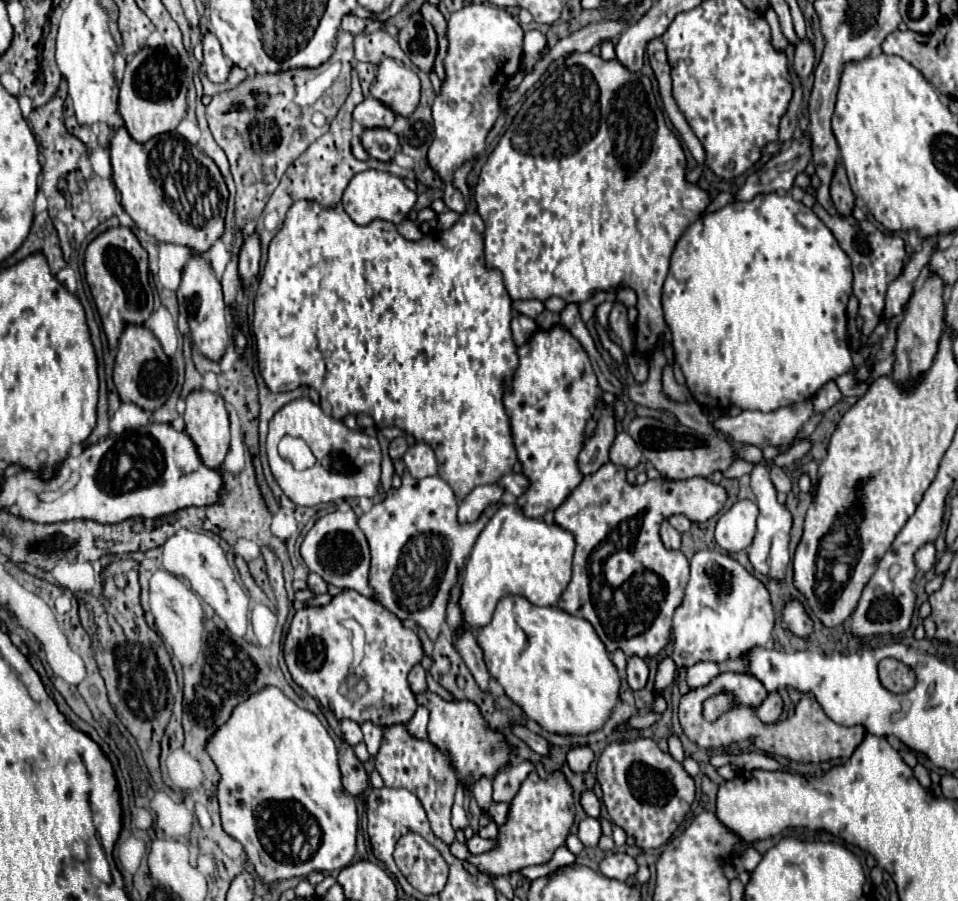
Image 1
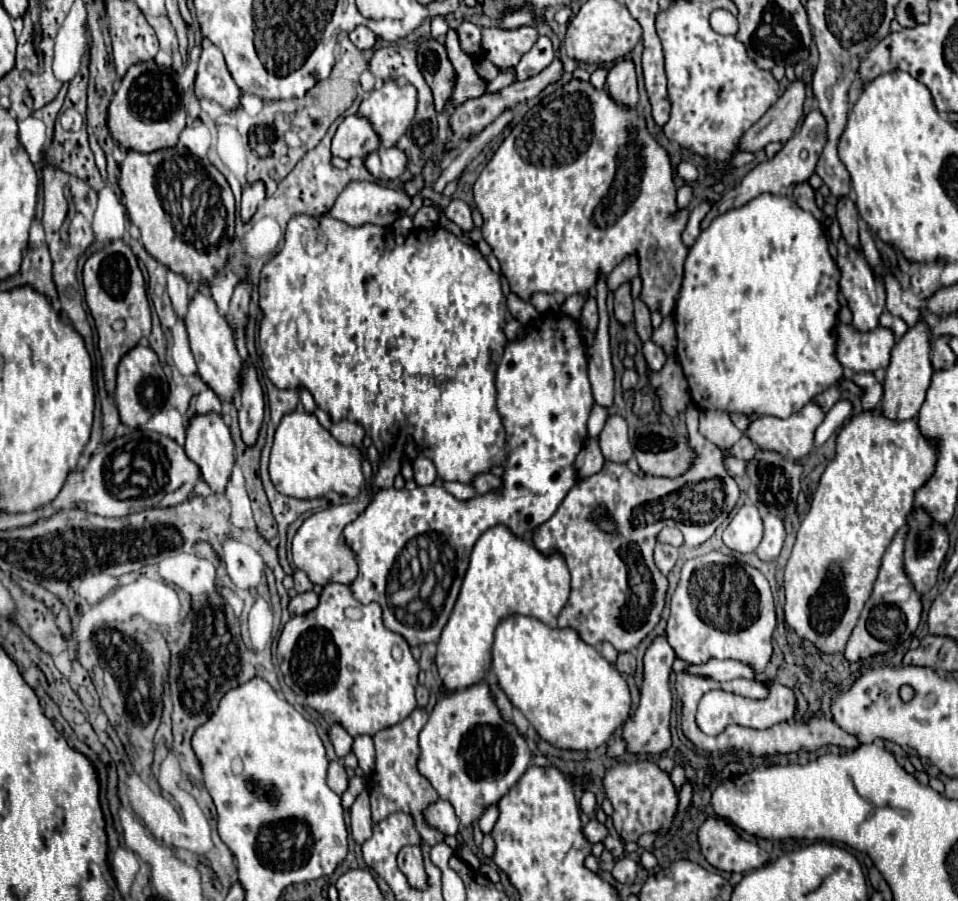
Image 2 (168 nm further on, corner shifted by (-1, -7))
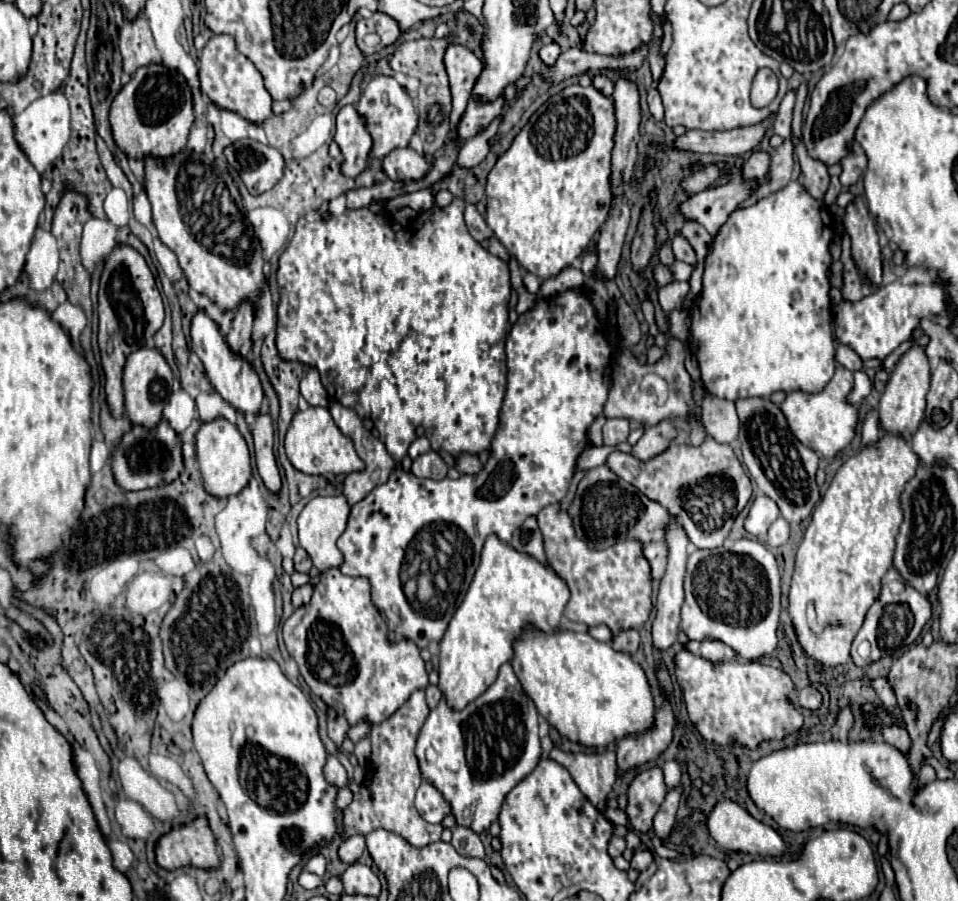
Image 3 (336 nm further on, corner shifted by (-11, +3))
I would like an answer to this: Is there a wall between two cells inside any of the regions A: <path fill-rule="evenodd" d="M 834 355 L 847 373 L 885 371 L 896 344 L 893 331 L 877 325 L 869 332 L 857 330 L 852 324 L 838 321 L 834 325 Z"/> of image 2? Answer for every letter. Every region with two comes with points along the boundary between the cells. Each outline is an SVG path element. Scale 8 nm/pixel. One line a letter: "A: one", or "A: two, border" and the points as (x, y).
A: one

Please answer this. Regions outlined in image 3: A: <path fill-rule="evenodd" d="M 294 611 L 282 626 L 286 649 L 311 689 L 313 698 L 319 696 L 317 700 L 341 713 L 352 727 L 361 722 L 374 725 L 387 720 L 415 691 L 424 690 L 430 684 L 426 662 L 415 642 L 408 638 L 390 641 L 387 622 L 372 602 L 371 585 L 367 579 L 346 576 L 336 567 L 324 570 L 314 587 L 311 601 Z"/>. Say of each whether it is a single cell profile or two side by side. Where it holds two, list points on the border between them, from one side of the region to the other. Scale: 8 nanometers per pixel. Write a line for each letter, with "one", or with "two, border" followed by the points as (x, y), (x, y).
A: one

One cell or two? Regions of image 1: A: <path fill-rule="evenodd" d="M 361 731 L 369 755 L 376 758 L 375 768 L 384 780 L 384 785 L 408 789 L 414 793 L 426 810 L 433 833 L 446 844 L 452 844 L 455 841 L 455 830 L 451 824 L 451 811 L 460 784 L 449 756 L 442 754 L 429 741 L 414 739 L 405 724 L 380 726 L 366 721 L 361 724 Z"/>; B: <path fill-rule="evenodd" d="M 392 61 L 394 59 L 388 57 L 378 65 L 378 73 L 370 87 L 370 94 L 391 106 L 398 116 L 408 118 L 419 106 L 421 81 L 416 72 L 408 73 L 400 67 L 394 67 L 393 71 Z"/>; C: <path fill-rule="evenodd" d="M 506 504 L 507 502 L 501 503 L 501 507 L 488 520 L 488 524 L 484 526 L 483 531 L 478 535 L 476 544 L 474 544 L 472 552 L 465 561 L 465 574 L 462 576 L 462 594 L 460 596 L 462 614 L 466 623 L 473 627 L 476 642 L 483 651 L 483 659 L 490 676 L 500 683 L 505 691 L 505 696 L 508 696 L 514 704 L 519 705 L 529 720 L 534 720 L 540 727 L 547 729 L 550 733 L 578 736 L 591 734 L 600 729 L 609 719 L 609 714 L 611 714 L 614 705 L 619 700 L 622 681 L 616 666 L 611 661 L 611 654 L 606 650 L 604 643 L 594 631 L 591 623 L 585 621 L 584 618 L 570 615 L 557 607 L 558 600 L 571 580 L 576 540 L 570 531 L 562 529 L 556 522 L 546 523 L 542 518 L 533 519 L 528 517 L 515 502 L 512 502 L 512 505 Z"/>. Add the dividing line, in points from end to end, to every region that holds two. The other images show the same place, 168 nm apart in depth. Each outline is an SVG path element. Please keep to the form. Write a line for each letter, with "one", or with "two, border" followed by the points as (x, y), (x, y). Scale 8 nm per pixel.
A: two, border (385, 726), (383, 728), (381, 744), (375, 756)
B: one
C: two, border (556, 606), (537, 605), (521, 594), (509, 593), (496, 604), (489, 621), (474, 631)

